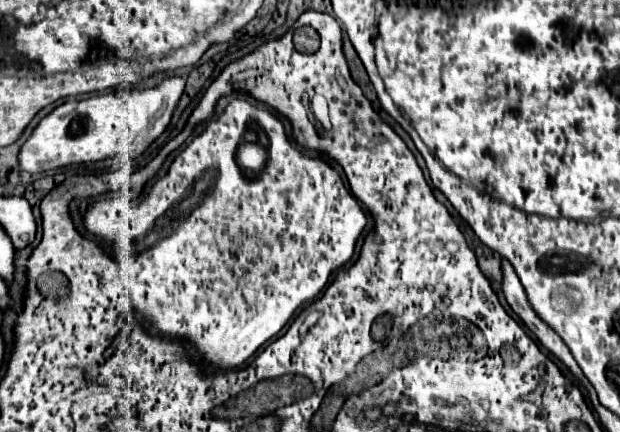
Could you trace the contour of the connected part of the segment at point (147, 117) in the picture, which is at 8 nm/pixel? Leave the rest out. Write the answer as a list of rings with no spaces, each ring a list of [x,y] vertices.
[[[174,75],[174,77],[162,79],[156,87],[132,89],[132,91],[122,89],[116,93],[110,91],[110,93],[94,95],[94,97],[88,97],[82,101],[66,101],[66,103],[58,105],[44,119],[40,119],[40,123],[36,125],[32,135],[20,147],[20,153],[18,153],[20,169],[24,169],[28,173],[42,173],[48,169],[66,167],[70,163],[100,161],[100,159],[106,159],[112,155],[122,155],[122,153],[126,153],[130,157],[138,157],[158,135],[162,135],[162,131],[170,123],[170,115],[178,103],[180,95],[184,93],[184,85],[186,85],[186,79]]]

